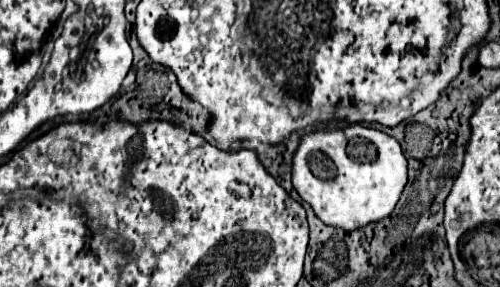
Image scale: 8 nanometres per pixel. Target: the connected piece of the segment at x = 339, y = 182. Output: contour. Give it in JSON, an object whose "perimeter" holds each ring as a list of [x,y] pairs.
{"perimeter":[[[352,123],[346,129],[314,131],[300,139],[292,157],[292,185],[326,225],[360,229],[392,213],[408,181],[400,143],[380,129]]]}

